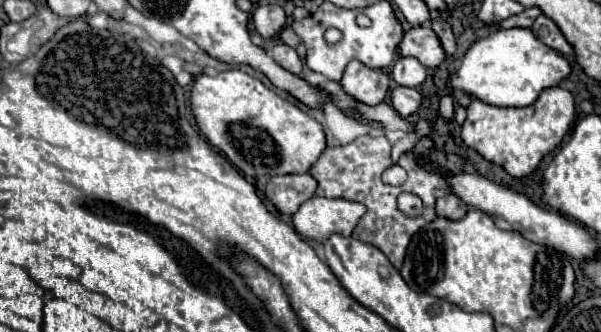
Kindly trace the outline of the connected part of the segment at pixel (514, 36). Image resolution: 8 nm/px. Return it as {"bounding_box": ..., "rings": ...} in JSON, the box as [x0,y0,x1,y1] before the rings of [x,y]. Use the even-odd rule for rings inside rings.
{"bounding_box":[449,28,571,106],"rings":[[[509,28],[473,42],[461,68],[449,78],[449,86],[493,106],[531,106],[545,88],[557,86],[569,74],[571,66],[565,56],[547,48],[531,28]]]}

